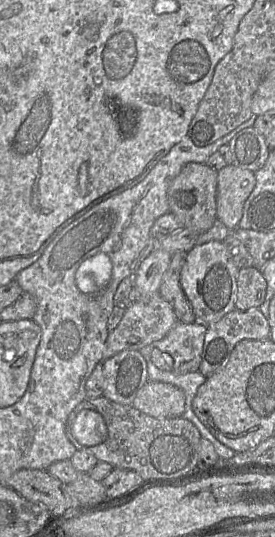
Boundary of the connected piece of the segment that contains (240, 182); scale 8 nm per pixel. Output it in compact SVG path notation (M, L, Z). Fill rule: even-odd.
M234 164L217 171L216 218L230 231L238 227L243 205L255 186L254 172Z

